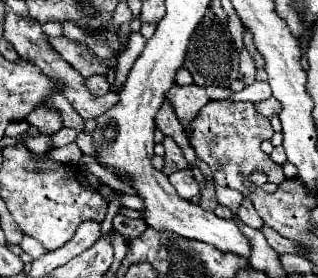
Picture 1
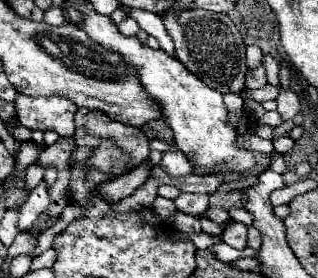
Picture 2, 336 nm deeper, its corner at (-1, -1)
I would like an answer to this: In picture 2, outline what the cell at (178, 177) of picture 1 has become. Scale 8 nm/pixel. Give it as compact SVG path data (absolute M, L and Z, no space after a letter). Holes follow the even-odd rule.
M165 152L163 154L163 160L161 160L161 168L173 176L173 178L179 178L179 176L187 176L191 174L191 164L189 160L183 156L183 154L175 154L175 152Z

